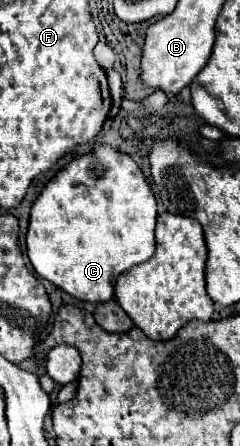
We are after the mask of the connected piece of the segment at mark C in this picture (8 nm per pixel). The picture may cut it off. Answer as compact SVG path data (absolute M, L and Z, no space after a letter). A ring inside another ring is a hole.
M109 145L73 159L61 169L39 193L31 207L27 255L37 275L67 291L71 297L89 303L105 303L115 295L119 275L147 261L155 251L155 217L157 203L139 165Z

